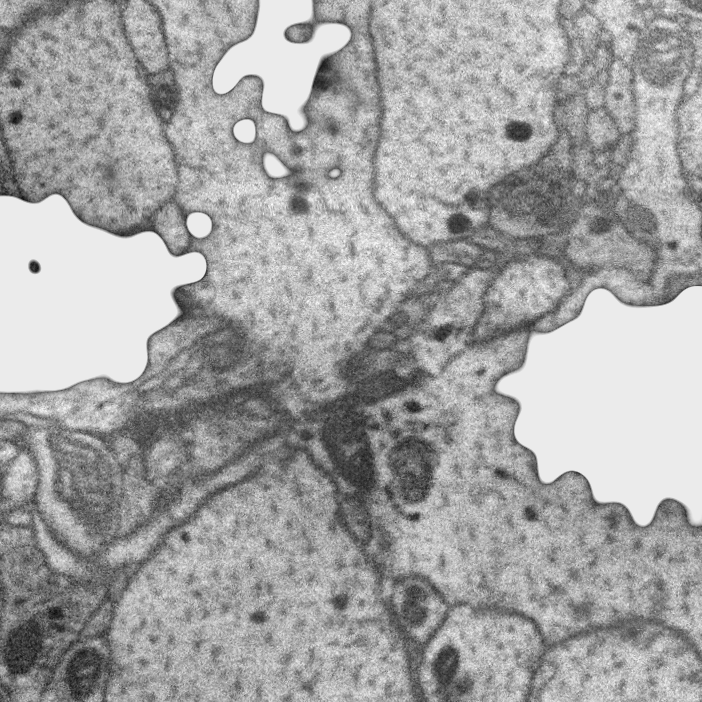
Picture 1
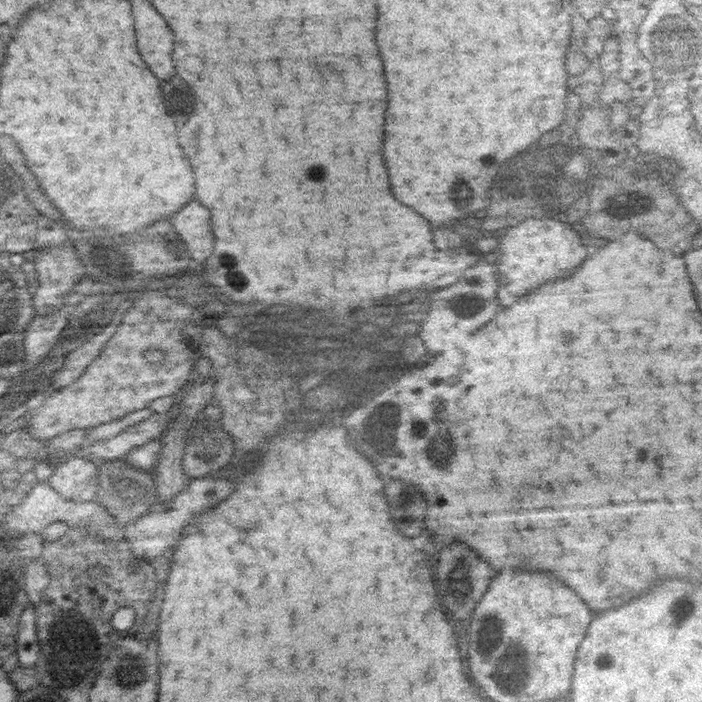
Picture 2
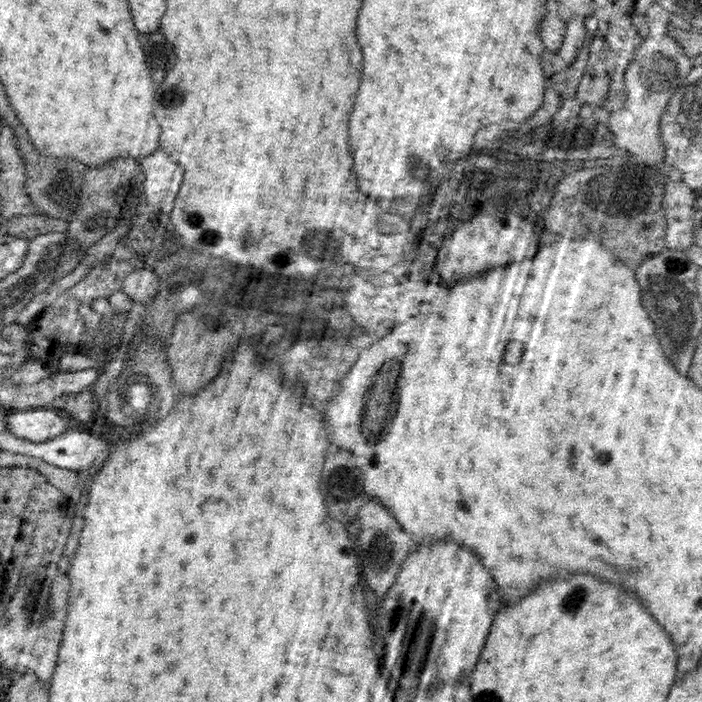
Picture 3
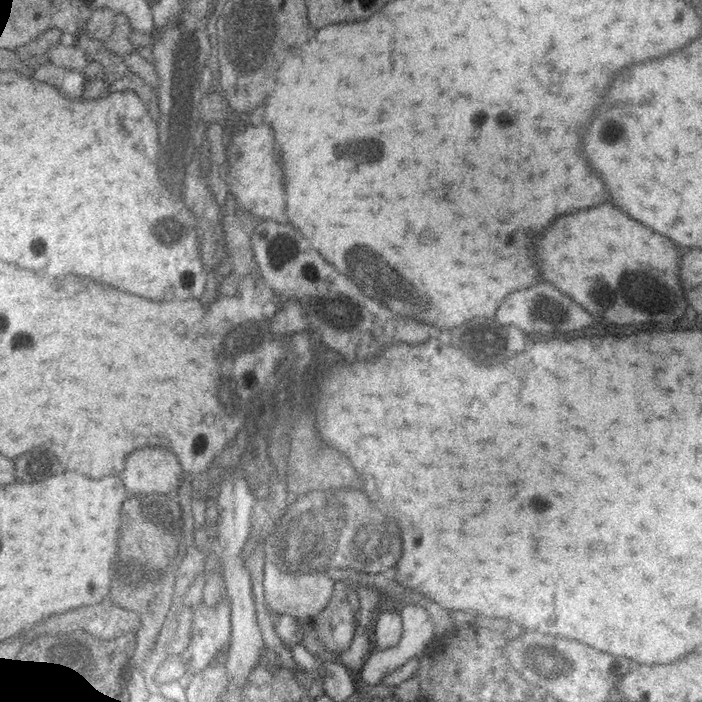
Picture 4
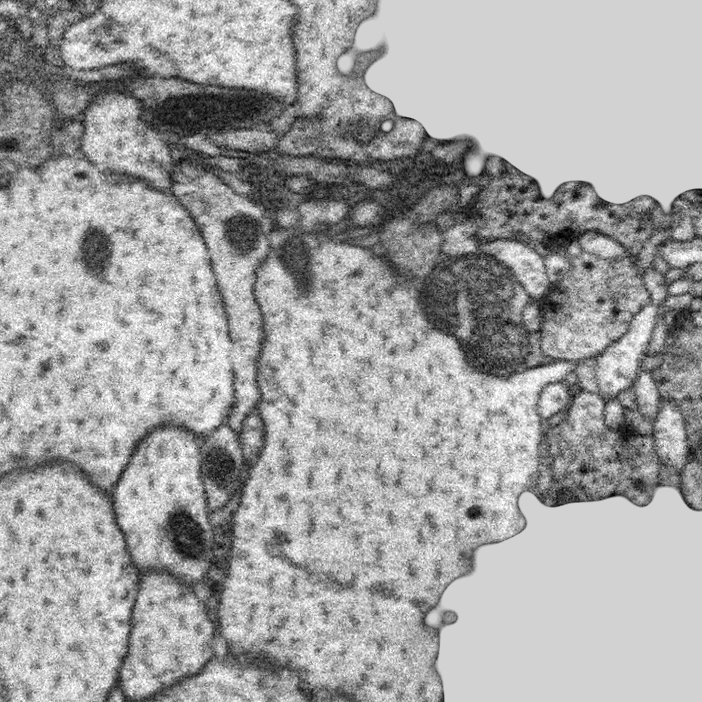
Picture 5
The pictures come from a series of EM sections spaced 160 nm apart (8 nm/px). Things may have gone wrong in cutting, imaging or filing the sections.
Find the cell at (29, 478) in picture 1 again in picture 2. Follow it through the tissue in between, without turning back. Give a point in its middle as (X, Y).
(75, 479)

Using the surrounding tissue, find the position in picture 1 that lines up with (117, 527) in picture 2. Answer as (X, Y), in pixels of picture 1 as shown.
(79, 509)

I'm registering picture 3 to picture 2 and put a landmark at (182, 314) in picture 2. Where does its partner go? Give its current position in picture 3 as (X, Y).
(133, 276)

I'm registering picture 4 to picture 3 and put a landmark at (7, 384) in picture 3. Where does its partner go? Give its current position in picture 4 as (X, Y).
(349, 669)

